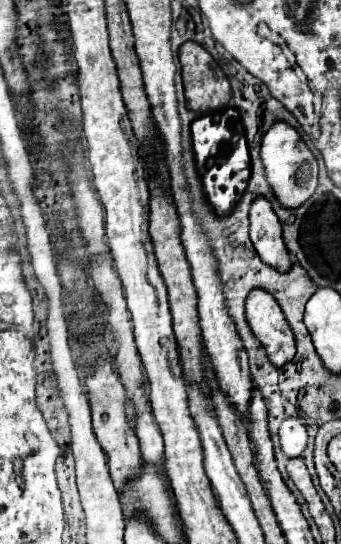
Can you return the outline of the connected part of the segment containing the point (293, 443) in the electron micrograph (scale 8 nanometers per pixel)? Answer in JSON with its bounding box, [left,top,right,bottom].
[280,416,308,458]

